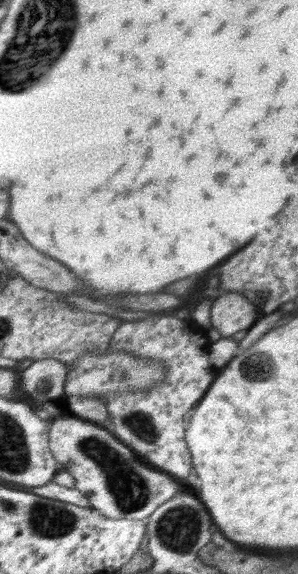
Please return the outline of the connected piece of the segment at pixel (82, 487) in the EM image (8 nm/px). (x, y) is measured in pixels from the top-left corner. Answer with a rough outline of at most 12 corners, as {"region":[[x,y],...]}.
{"region":[[49,422],[49,449],[104,516],[146,519],[187,491],[111,430]]}

